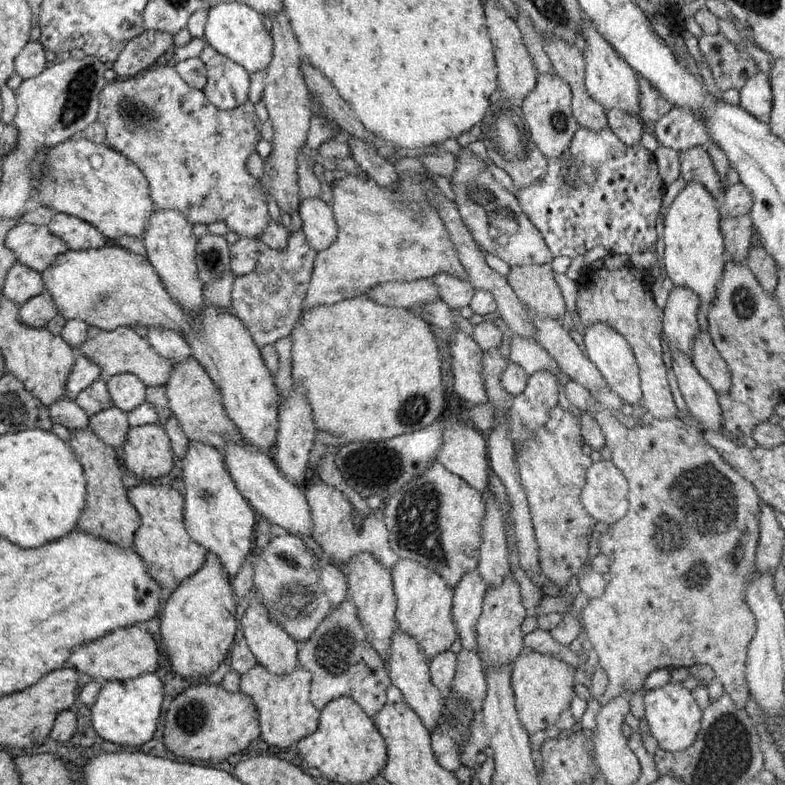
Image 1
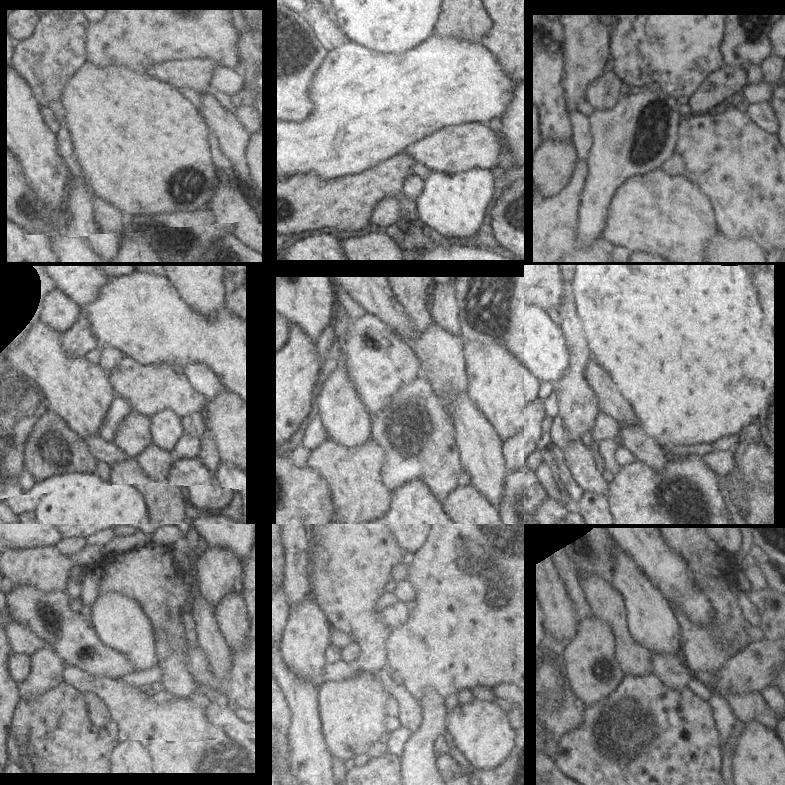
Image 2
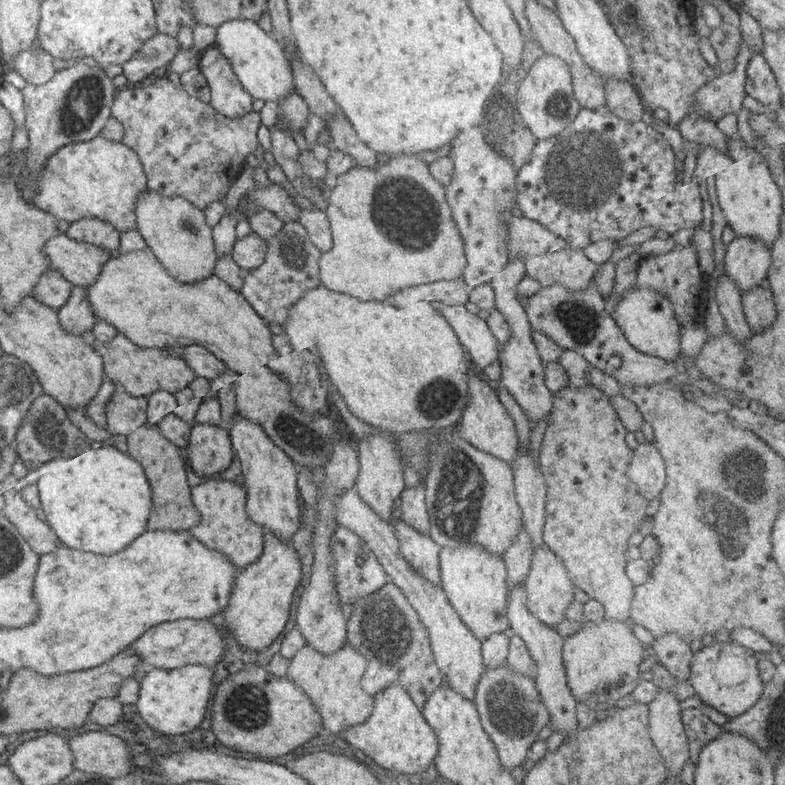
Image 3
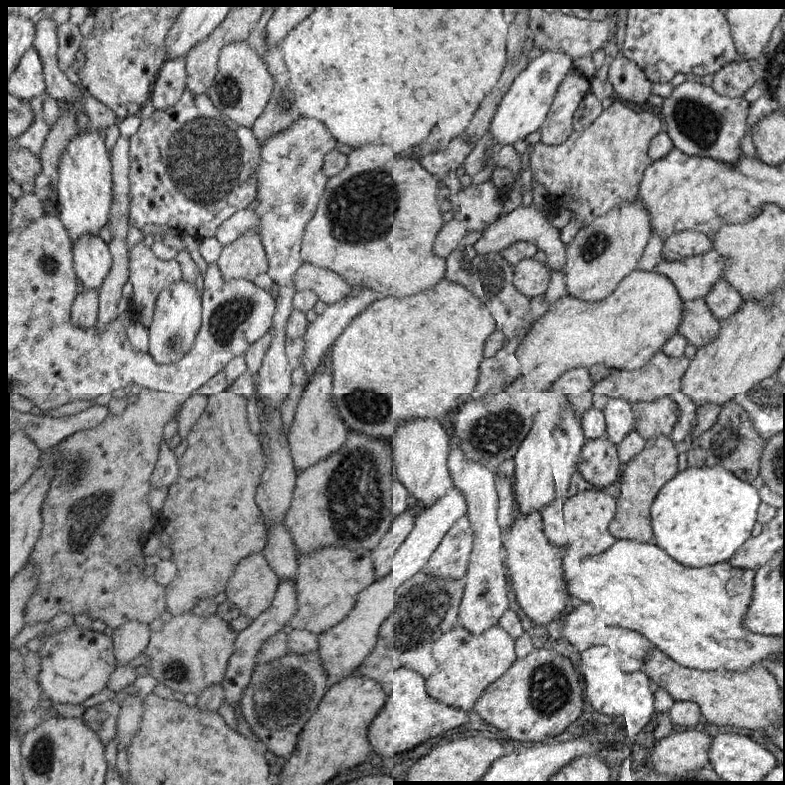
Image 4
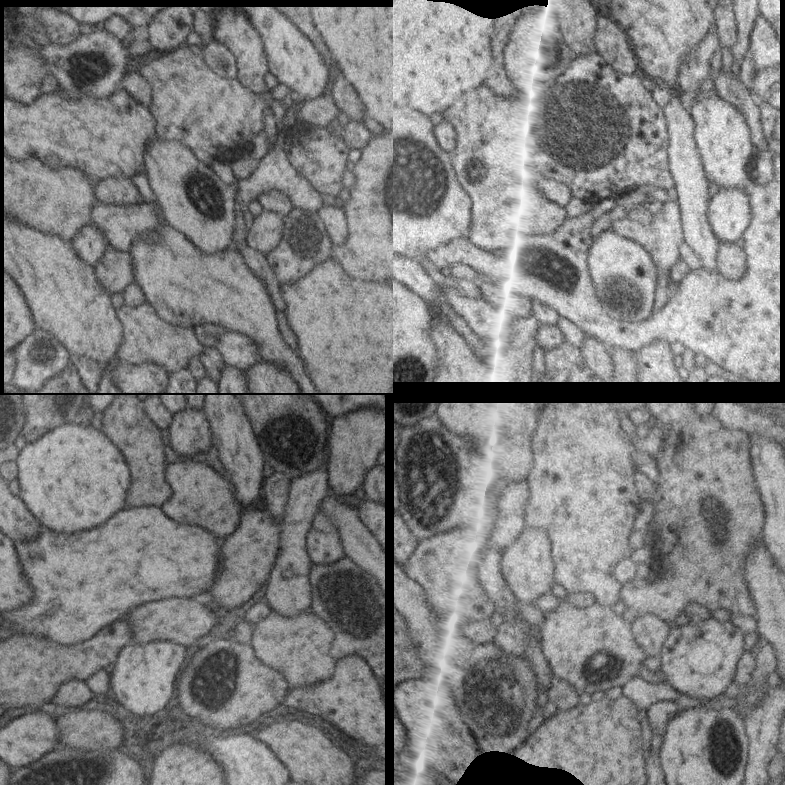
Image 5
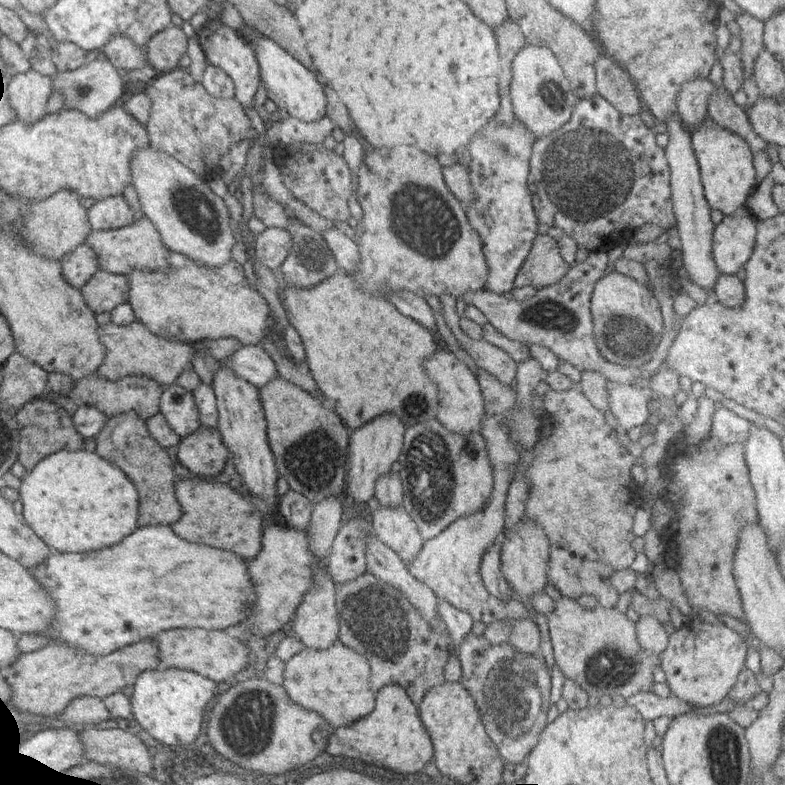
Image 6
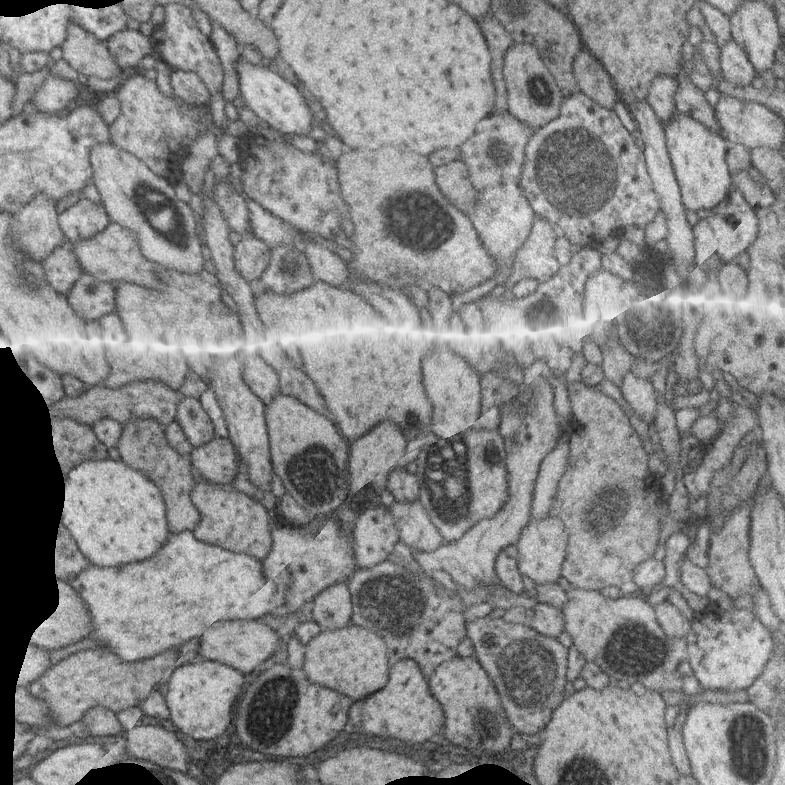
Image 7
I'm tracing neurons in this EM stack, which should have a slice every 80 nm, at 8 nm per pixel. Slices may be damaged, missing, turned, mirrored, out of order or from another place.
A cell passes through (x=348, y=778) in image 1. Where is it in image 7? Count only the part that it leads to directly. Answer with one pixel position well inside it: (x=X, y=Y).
(x=402, y=708)

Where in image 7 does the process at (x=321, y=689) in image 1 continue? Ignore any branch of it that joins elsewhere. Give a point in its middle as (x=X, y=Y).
(x=424, y=621)

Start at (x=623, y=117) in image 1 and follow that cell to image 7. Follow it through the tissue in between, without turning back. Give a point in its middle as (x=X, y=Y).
(x=591, y=76)

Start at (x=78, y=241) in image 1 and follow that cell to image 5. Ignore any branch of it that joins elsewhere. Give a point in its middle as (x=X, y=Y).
(x=121, y=192)

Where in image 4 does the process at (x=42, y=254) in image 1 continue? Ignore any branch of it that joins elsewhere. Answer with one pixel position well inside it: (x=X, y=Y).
(x=694, y=276)

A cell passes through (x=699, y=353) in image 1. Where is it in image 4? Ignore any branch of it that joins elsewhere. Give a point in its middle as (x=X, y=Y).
(x=85, y=310)

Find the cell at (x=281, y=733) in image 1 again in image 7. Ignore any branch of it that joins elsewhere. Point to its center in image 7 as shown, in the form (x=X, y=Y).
(x=351, y=658)

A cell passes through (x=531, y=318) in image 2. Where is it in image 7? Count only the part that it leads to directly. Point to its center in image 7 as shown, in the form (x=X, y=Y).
(x=279, y=105)

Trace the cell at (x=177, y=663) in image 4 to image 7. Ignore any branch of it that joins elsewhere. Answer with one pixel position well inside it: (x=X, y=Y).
(x=621, y=635)

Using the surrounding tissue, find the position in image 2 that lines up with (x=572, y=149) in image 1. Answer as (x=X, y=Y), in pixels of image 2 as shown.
(x=618, y=701)

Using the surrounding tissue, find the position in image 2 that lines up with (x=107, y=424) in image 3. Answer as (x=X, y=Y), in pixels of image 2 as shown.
(x=112, y=444)

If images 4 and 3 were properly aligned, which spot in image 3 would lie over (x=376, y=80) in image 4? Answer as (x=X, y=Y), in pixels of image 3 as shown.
(x=412, y=82)

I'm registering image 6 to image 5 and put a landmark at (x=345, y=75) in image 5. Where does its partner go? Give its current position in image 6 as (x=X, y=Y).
(x=338, y=95)

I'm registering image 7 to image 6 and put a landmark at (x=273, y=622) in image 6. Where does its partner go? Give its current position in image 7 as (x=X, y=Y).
(x=292, y=608)

